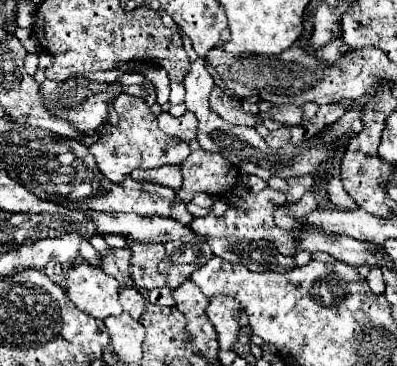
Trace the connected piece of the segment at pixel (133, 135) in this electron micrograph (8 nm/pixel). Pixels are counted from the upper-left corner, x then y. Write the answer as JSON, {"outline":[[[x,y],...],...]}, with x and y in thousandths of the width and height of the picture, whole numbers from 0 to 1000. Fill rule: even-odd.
{"outline":[[[315,254],[295,260],[290,303],[300,314],[300,336],[224,402],[224,418],[239,429],[249,467],[275,495],[305,505],[315,478],[330,478],[330,467],[340,462],[385,462],[421,445],[461,445],[476,429],[476,396],[451,374],[411,363],[395,342],[395,320],[375,303],[370,281],[355,265],[330,265]]]}

